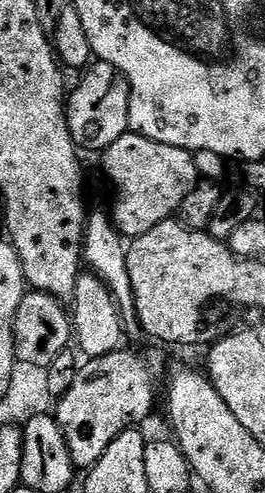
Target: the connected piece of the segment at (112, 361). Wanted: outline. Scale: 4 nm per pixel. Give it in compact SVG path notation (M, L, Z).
M128 347L119 348L111 355L86 360L78 368L75 383L67 387L55 405L57 422L78 470L92 469L95 462L103 459L103 451L111 447L111 439L125 429L134 428L154 412L153 388L156 385L157 373L149 366L148 359L132 353Z

